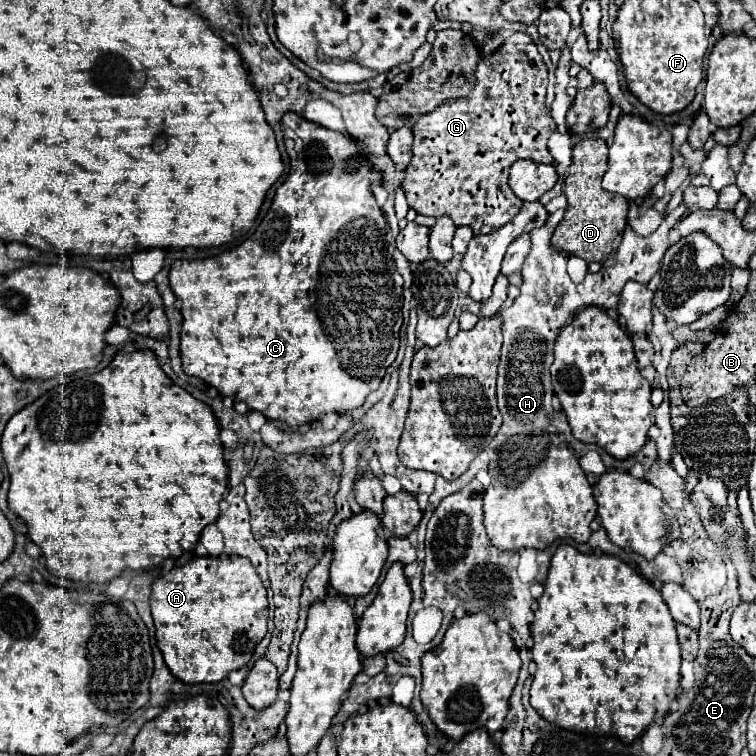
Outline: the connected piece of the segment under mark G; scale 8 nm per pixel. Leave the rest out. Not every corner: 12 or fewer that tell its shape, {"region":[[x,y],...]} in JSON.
{"region":[[529,34],[479,60],[467,98],[413,126],[417,214],[491,234],[557,124]]}

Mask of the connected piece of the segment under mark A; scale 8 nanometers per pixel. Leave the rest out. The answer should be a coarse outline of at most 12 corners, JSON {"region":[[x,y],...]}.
{"region":[[241,556],[153,584],[157,646],[181,682],[219,682],[267,632]]}

